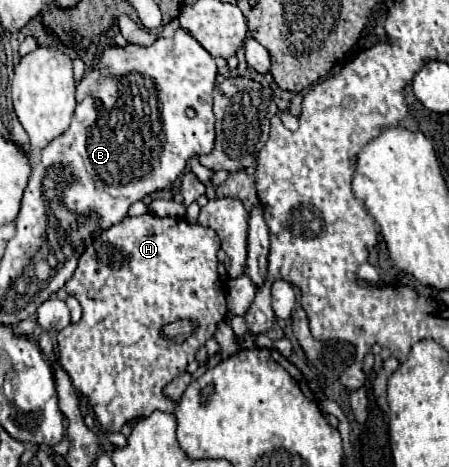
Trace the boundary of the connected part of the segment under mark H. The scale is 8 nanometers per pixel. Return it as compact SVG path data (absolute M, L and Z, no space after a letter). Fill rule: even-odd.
M143 214L111 226L81 254L79 266L65 284L65 290L79 300L83 316L77 324L69 324L57 334L57 346L61 366L71 376L75 390L87 396L103 434L121 432L123 424L145 418L155 410L171 412L175 408L175 404L161 394L163 386L185 372L197 348L213 336L217 322L227 314L225 288L217 274L219 248L219 236L211 228L189 224L181 218ZM177 318L191 318L197 322L197 328L189 340L173 346L171 340L159 336L159 328Z

